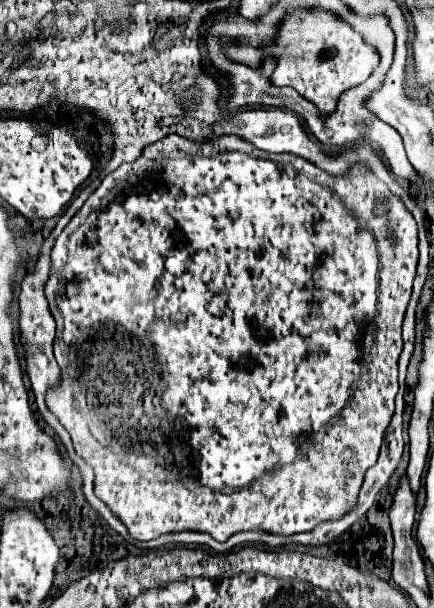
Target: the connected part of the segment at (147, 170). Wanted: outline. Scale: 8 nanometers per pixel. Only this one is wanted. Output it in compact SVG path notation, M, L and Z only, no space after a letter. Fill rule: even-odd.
M172 133L150 145L150 161L146 159L144 149L138 161L124 163L106 175L100 187L86 201L92 205L88 219L70 235L68 261L60 271L64 301L60 301L60 295L56 299L56 291L46 291L48 297L54 299L50 305L52 311L56 309L54 315L58 313L60 317L54 355L62 369L60 383L46 395L46 407L70 433L76 453L94 469L96 497L114 511L136 541L150 541L180 531L208 533L216 541L226 541L234 533L252 529L262 529L274 535L294 535L312 531L322 521L334 521L354 509L364 473L376 463L384 431L394 415L402 323L418 263L418 227L412 213L406 209L404 201L390 193L388 185L378 181L372 169L364 163L348 167L344 175L330 175L294 153L222 153L238 151L238 145L244 145L244 141L238 143L238 137L234 135L220 135L218 139L196 143ZM376 309L378 329L370 355L370 343L366 345L366 339L370 339L370 325L374 323ZM178 421L184 423L180 435ZM252 483L254 493L248 493Z

